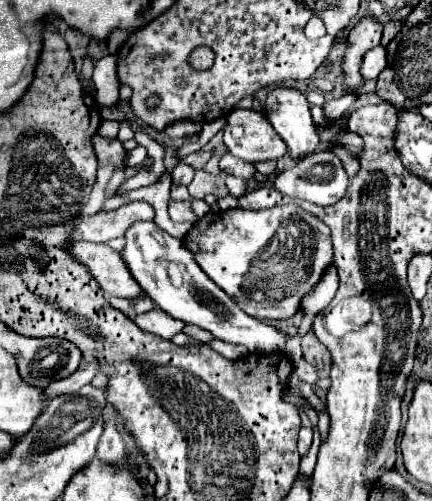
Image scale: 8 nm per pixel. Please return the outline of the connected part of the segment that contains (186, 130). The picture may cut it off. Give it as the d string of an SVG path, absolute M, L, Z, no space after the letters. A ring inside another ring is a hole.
M179 121L179 123L171 123L167 125L165 133L169 137L193 137L201 131L201 125L195 125L193 121Z

